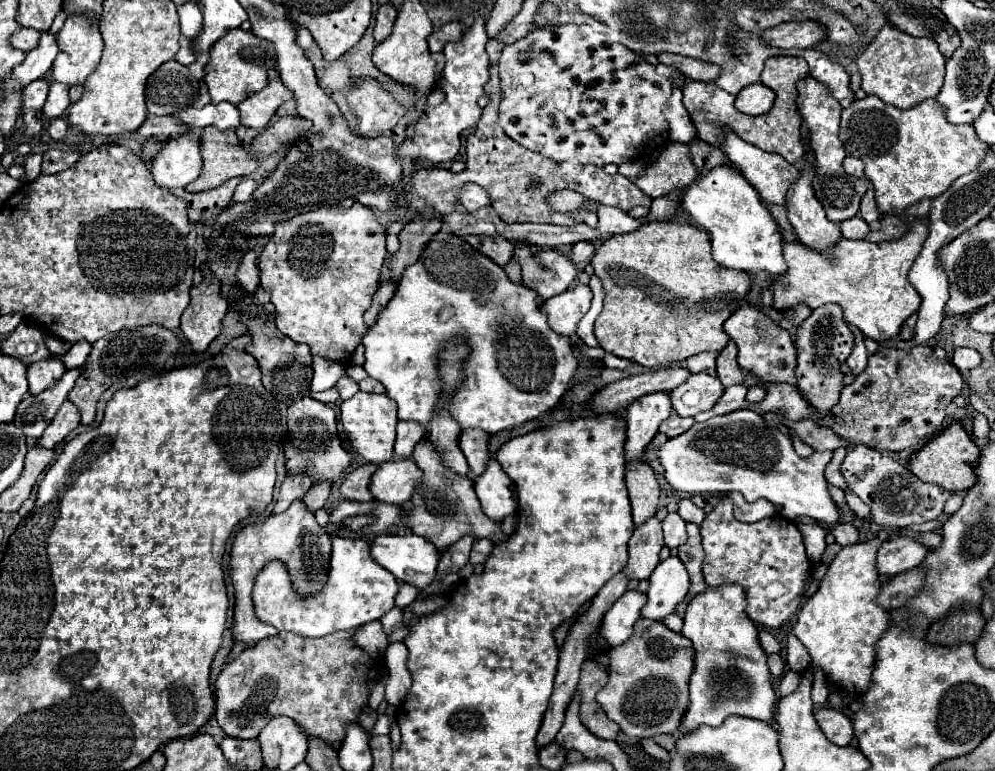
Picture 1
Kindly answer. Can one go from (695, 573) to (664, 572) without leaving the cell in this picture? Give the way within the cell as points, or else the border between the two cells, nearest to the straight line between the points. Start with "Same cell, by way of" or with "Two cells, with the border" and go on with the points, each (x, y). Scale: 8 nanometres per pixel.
Two cells, with the border (676, 614), (677, 607), (685, 600), (691, 588), (691, 580), (687, 568), (677, 555)

